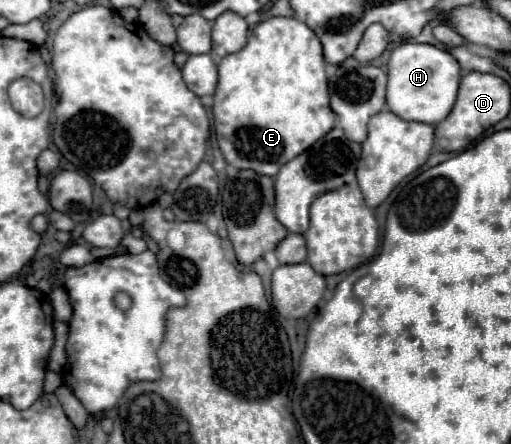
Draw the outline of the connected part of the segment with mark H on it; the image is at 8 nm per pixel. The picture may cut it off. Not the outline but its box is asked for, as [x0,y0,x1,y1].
[386,42,460,126]

